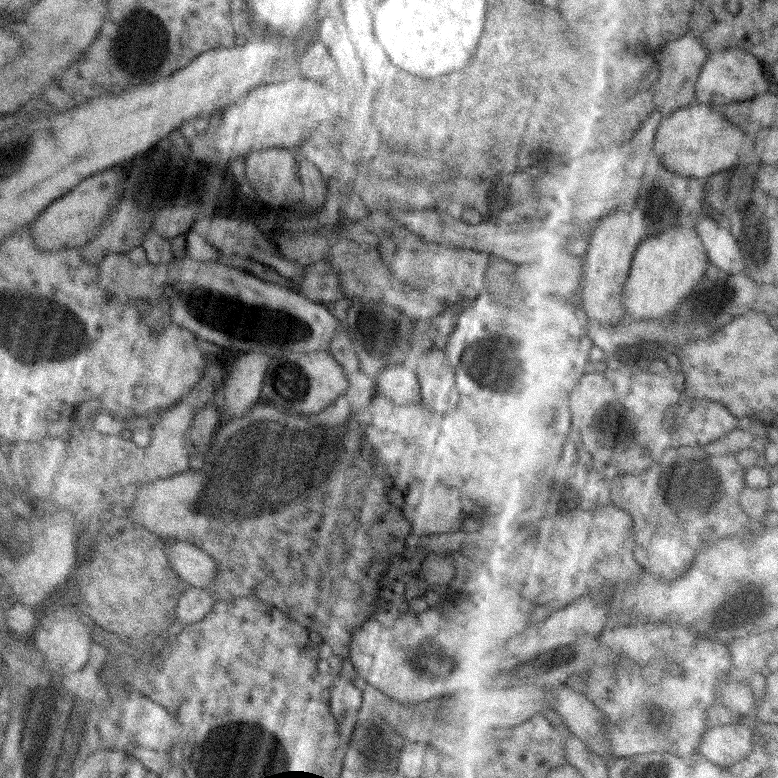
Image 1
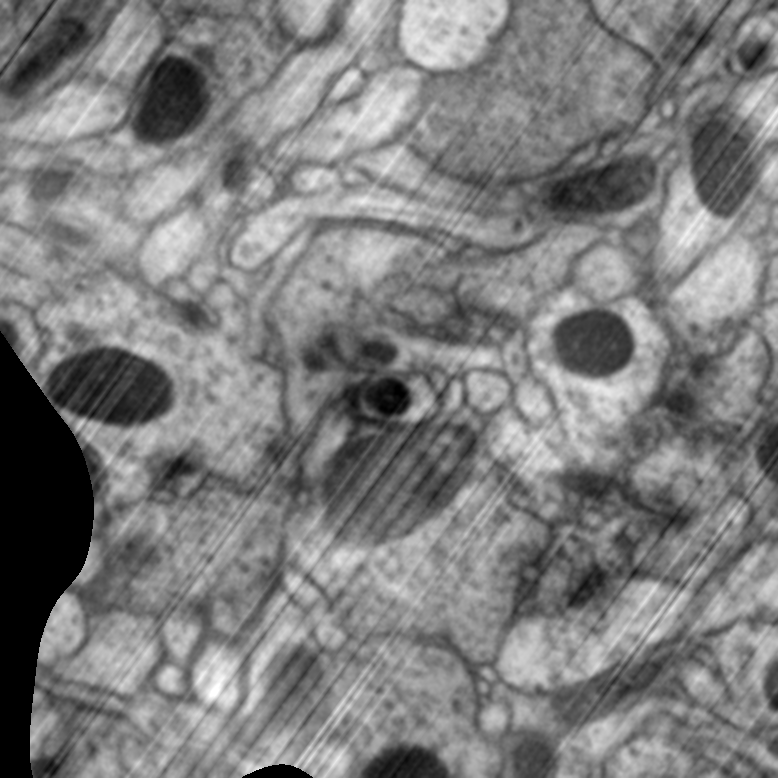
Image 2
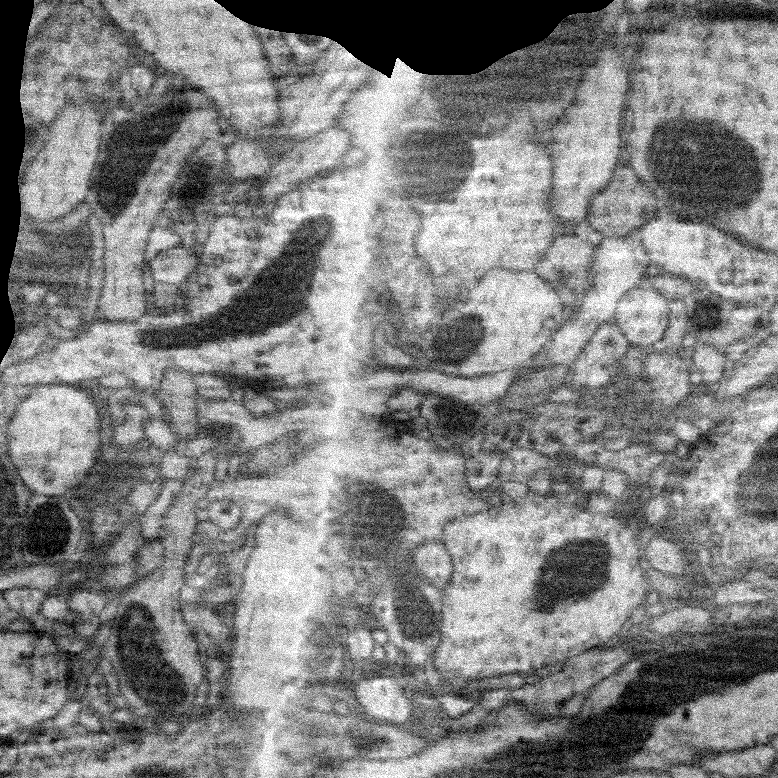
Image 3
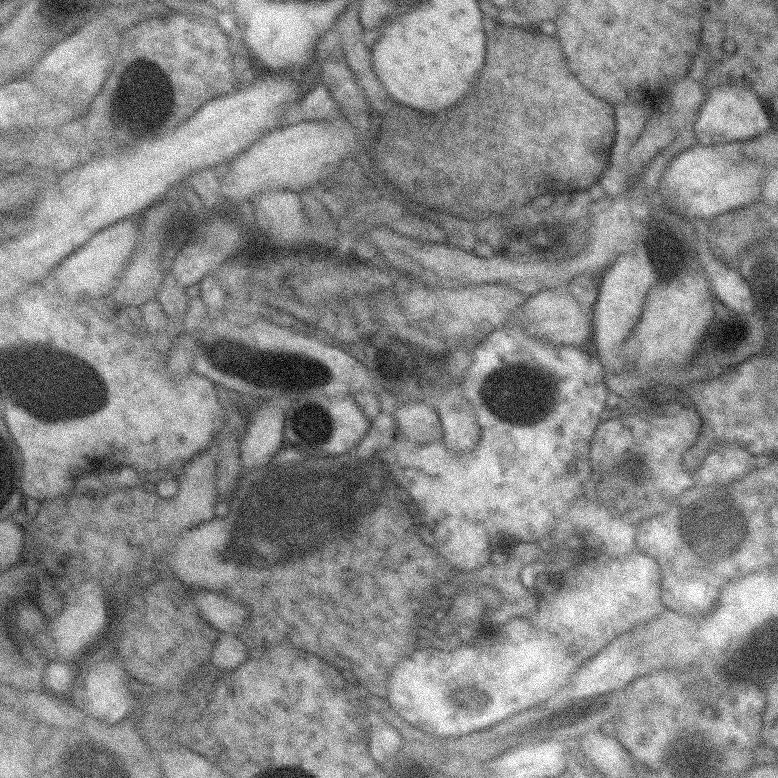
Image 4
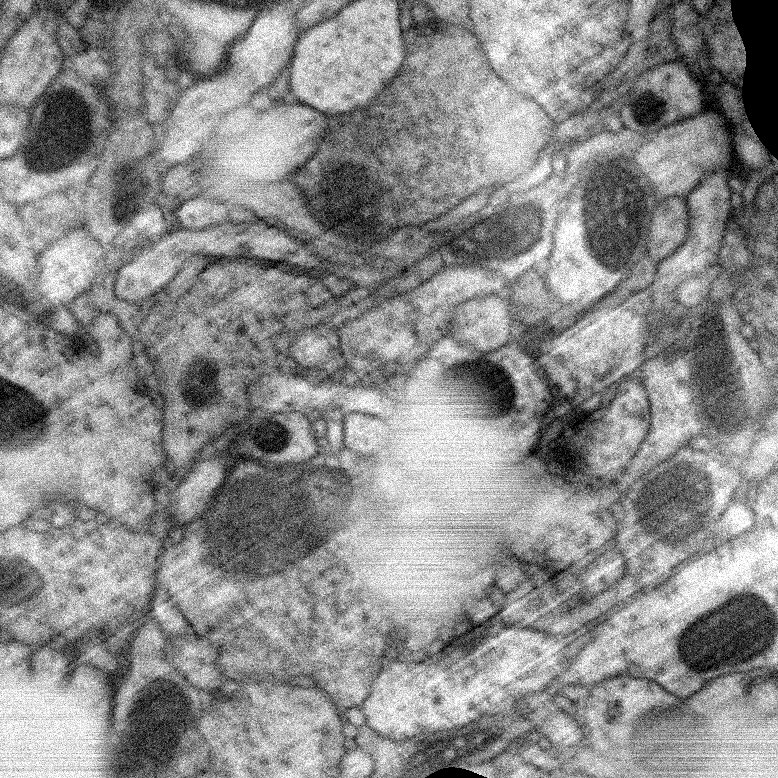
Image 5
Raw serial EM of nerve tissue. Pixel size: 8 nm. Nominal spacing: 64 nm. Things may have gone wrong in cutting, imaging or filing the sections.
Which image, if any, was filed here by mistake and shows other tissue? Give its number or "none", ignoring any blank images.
3

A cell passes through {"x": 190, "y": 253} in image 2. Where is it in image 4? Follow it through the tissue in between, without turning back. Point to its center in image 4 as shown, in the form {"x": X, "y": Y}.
{"x": 94, "y": 273}

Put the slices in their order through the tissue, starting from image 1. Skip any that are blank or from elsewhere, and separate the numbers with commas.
1, 4, 2, 5

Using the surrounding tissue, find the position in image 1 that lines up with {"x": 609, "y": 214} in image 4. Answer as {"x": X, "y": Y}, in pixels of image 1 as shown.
{"x": 601, "y": 167}

